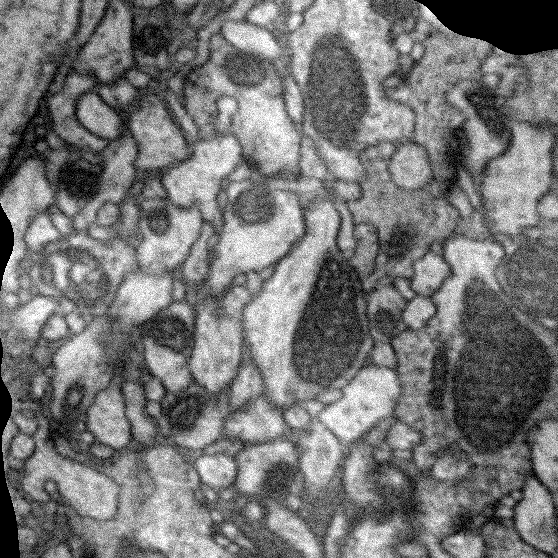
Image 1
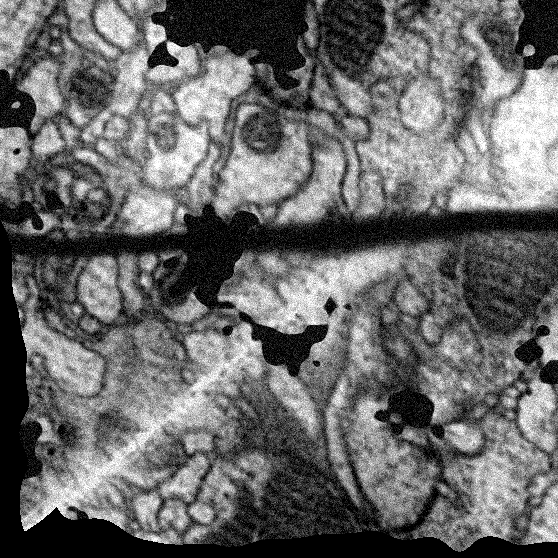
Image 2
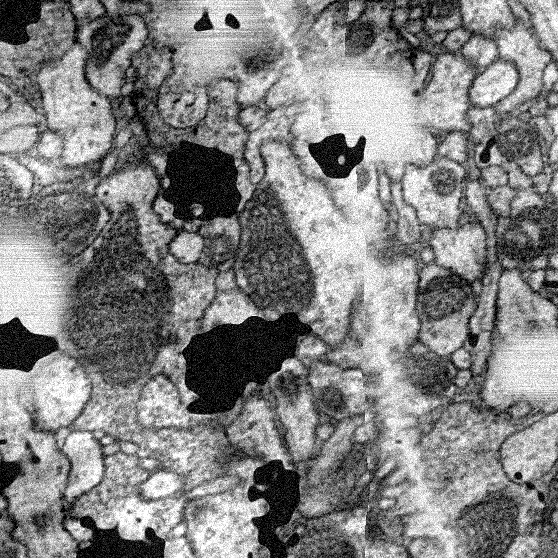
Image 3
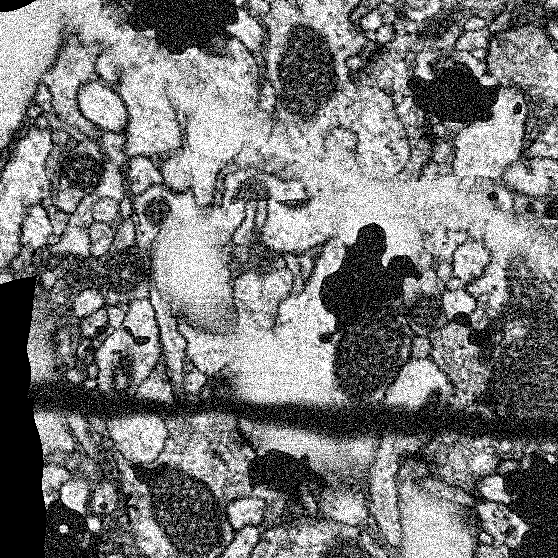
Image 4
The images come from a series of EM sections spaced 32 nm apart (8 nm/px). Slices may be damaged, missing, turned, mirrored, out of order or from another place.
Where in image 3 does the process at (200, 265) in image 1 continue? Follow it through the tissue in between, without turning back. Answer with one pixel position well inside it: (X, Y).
(407, 227)

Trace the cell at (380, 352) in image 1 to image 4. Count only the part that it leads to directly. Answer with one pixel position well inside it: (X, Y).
(422, 348)

